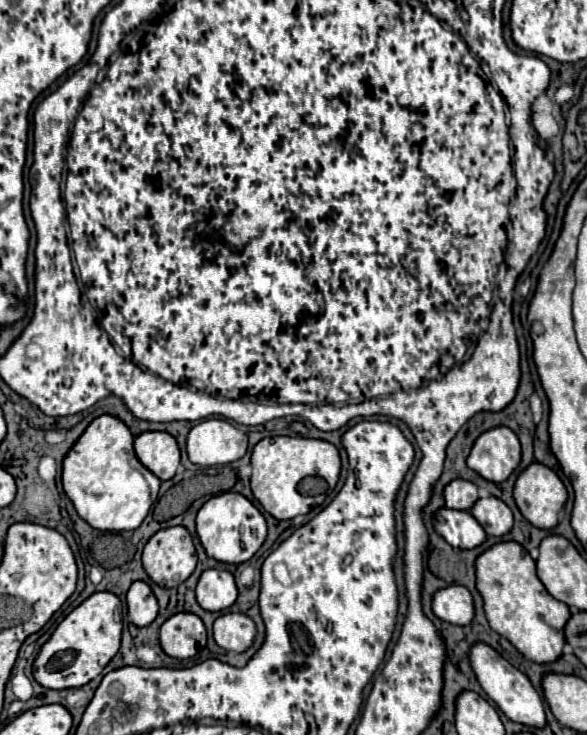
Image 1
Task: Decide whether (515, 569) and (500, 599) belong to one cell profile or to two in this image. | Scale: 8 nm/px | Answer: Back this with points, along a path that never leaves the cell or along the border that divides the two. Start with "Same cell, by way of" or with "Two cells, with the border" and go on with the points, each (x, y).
Same cell, by way of (507, 584)

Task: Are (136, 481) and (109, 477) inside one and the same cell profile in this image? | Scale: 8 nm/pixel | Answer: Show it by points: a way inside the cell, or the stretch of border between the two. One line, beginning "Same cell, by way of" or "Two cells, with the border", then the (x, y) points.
Same cell, by way of (121, 484)

